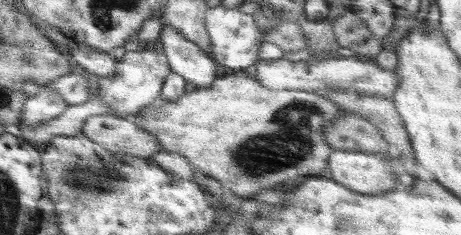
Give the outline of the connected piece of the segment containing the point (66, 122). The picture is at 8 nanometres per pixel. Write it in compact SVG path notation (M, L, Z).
M98 99L89 100L84 104L68 105L66 110L56 118L42 121L35 128L28 128L26 124L20 124L20 130L24 132L28 142L49 142L58 136L77 136L81 134L84 120L90 116L102 114L114 115L114 111L108 107L106 101Z

